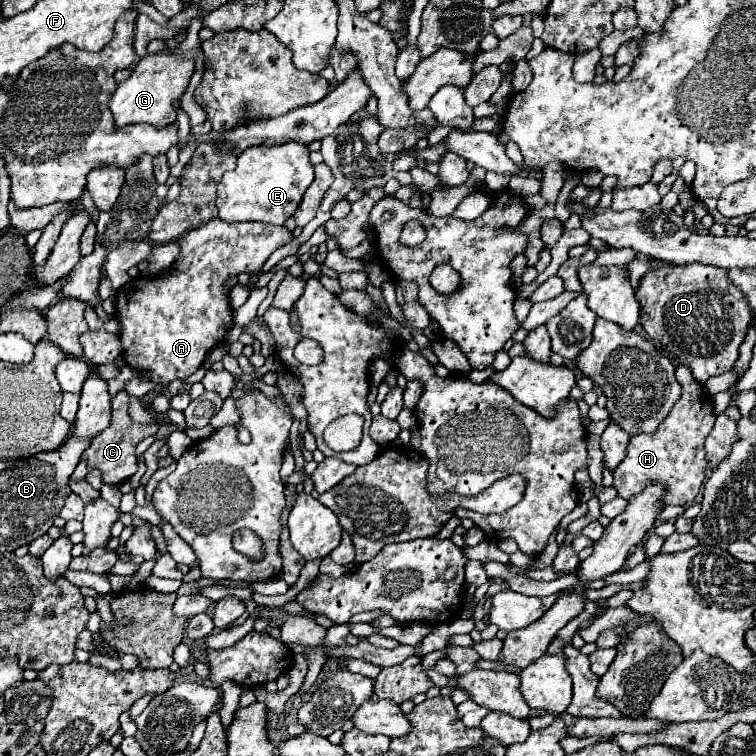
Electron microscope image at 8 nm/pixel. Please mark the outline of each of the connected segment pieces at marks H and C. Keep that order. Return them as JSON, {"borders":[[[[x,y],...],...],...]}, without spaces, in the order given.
{"borders":[[[[686,366],[676,368],[678,384],[682,386],[680,400],[672,406],[670,414],[660,422],[660,426],[652,434],[638,432],[630,436],[626,458],[614,468],[614,488],[618,490],[618,496],[624,500],[634,498],[640,494],[648,484],[662,484],[664,496],[662,504],[678,504],[678,506],[690,506],[694,504],[704,480],[706,480],[706,452],[704,452],[704,440],[710,434],[716,414],[714,404],[710,400],[710,394],[706,388],[694,380],[690,370]]],[[[118,392],[114,398],[112,398],[112,422],[110,426],[100,432],[90,448],[82,454],[82,458],[88,462],[88,468],[98,468],[102,472],[102,478],[104,482],[108,484],[122,484],[124,480],[128,480],[130,476],[134,476],[138,472],[138,460],[136,460],[136,444],[142,442],[144,438],[152,436],[158,432],[158,424],[156,422],[150,422],[150,424],[138,424],[130,418],[128,414],[128,406],[130,406],[130,394],[128,392]]]]}

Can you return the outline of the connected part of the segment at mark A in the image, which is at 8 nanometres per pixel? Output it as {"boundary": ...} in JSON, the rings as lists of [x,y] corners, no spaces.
{"boundary":[[[214,218],[212,222],[180,236],[180,256],[174,262],[176,270],[168,278],[136,278],[118,290],[116,310],[124,362],[136,370],[150,372],[152,382],[160,382],[164,386],[176,378],[188,378],[194,374],[200,368],[204,356],[224,340],[228,328],[232,326],[232,308],[228,302],[228,292],[222,286],[224,280],[240,272],[258,272],[268,256],[290,240],[292,232],[286,226],[270,226],[262,222],[222,222],[220,218]]]}

